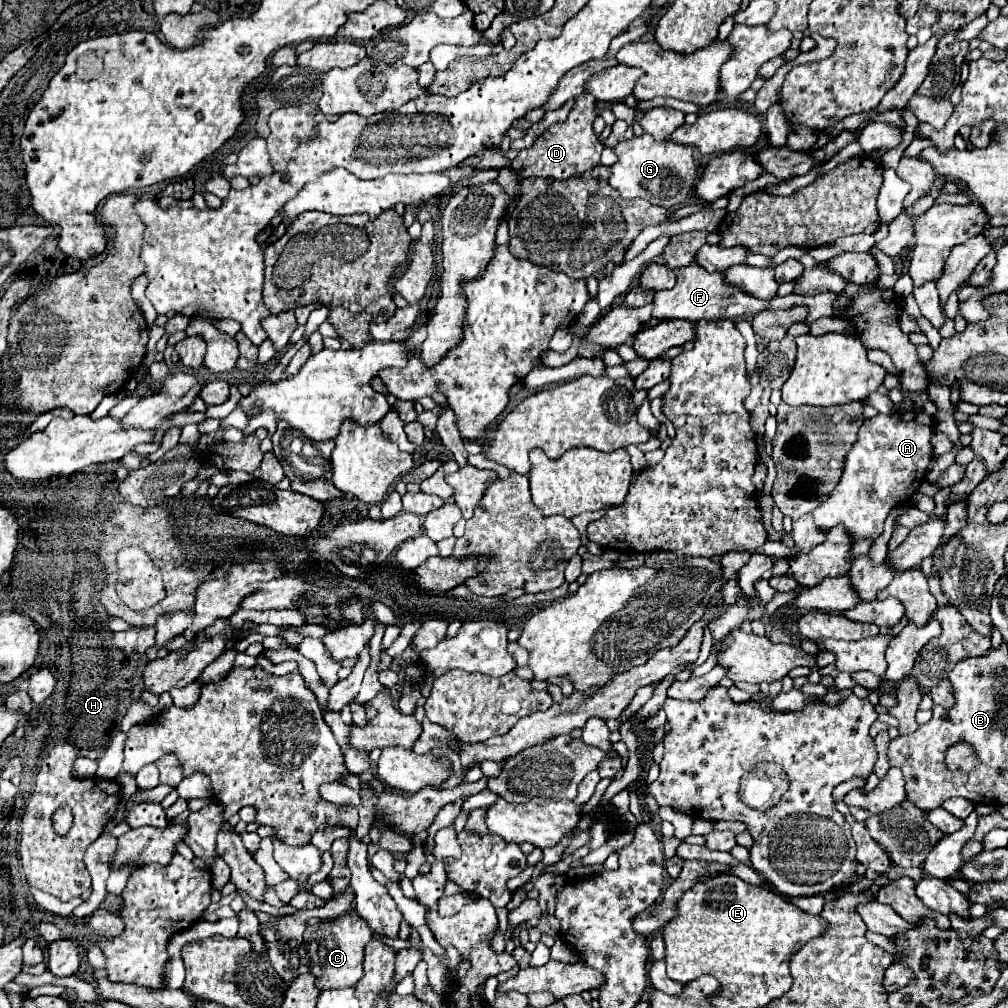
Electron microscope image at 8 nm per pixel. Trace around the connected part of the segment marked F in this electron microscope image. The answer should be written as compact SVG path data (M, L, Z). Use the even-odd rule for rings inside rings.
M697 262L689 264L689 266L681 266L675 270L677 274L677 284L671 290L663 290L655 294L655 308L653 308L653 316L655 318L683 318L683 320L715 320L715 318L739 318L745 314L757 314L761 310L785 310L791 308L795 304L805 304L809 306L809 316L805 322L813 322L821 316L833 316L831 304L837 298L835 294L827 292L827 294L815 294L815 296L803 296L798 294L789 294L787 296L775 296L772 300L757 300L749 294L745 294L743 290L737 290L735 286L729 286L729 282L725 282L725 274L723 272L707 272L703 266L697 266Z

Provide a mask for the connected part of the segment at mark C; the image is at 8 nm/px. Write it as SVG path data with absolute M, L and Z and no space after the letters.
M347 912L333 920L323 920L323 922L333 922L331 928L337 934L333 934L333 938L329 938L329 934L325 934L325 930L321 930L321 924L309 926L305 930L303 944L297 950L301 964L305 964L309 968L309 972L315 974L317 988L321 988L321 990L353 986L363 976L363 948L371 940L373 932L369 930L367 922L361 916L357 916L355 912Z

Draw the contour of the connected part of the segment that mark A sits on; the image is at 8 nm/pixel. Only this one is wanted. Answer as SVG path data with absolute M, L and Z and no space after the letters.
M895 410L893 414L877 414L867 418L859 430L859 438L845 458L845 468L839 484L829 498L813 510L813 520L821 530L845 524L847 532L857 538L877 538L883 532L883 522L891 508L911 500L925 480L933 446L931 434L935 420L925 410Z

